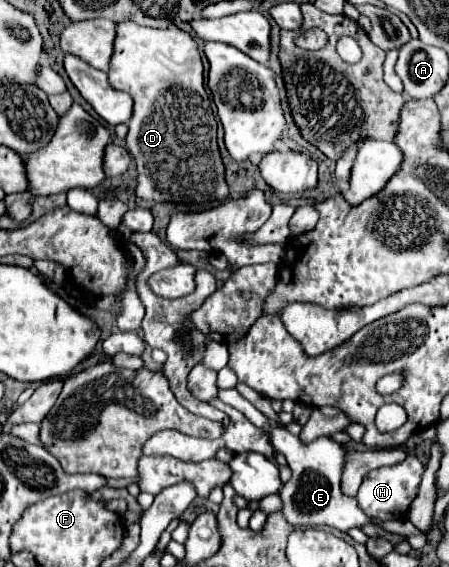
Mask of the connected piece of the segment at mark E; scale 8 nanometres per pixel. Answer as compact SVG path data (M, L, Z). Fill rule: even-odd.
M236 389L220 391L220 395L222 395L224 403L228 403L228 405L236 407L238 411L242 411L256 427L262 427L266 431L268 439L270 439L270 445L286 457L286 463L292 469L292 477L282 485L278 495L282 499L280 513L290 525L294 525L294 527L332 527L332 529L338 529L342 533L348 533L352 527L377 524L390 533L405 537L424 533L409 520L392 519L390 521L380 521L380 519L369 518L362 513L362 509L358 507L358 501L354 497L348 497L348 495L342 493L340 479L342 479L342 471L344 471L344 465L346 465L346 449L344 449L342 443L336 443L328 435L318 437L318 439L314 439L310 443L304 443L300 437L292 435L286 429L270 427L268 419L250 401L246 401Z

